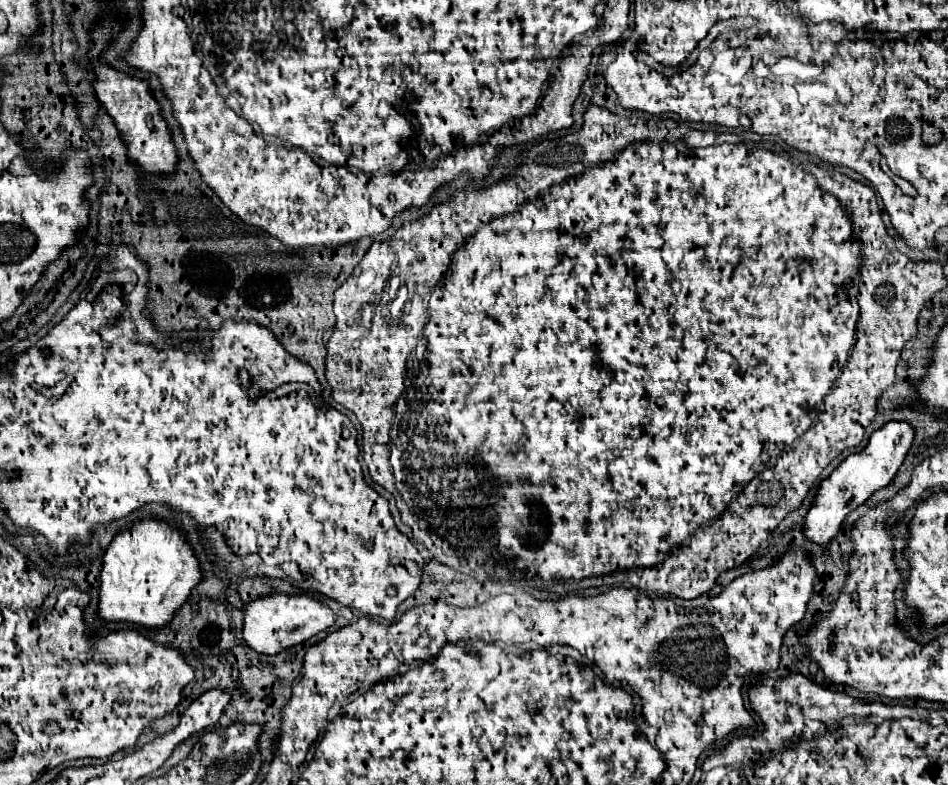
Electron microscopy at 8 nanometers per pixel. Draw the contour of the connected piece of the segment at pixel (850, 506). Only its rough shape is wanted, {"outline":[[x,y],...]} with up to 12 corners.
{"outline":[[892,420],[820,484],[804,534],[828,544],[902,466],[914,428]]}

